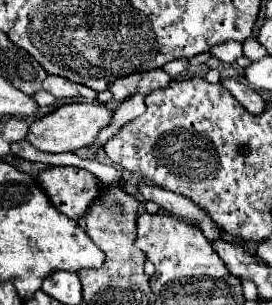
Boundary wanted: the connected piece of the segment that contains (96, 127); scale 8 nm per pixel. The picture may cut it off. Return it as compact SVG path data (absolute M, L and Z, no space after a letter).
M68 103L58 107L54 113L36 119L30 125L26 141L30 141L34 147L40 151L48 153L62 153L62 151L76 151L78 147L92 145L96 135L112 123L114 113L106 105L96 105L96 103Z

